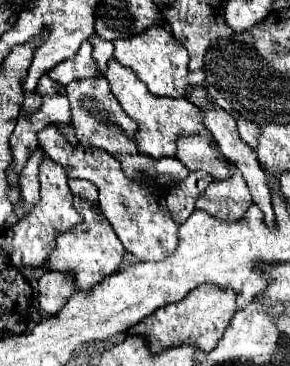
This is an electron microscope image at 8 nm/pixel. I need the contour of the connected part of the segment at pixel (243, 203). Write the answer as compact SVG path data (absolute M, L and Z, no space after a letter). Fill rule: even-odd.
M230 165L230 169L230 179L212 181L206 191L200 193L200 197L196 199L198 211L206 211L222 221L238 221L242 219L242 215L246 215L248 207L252 205L246 181L234 165Z

